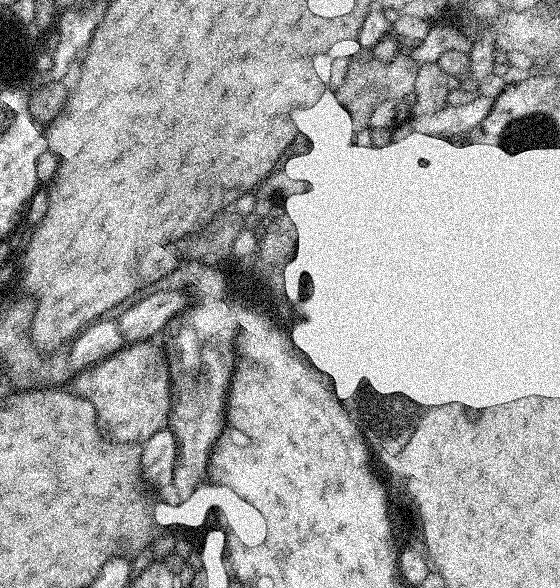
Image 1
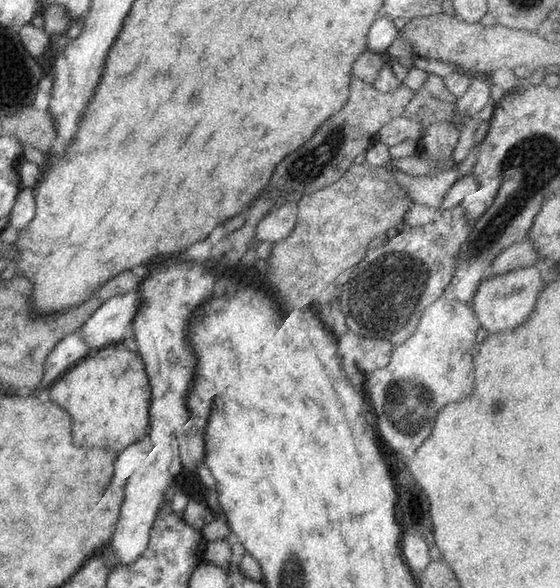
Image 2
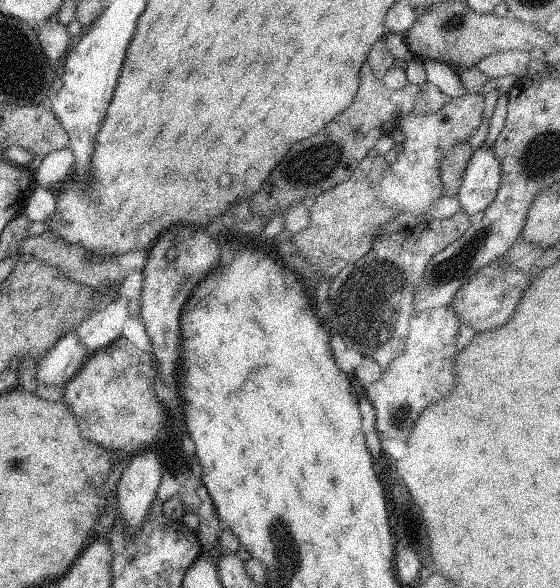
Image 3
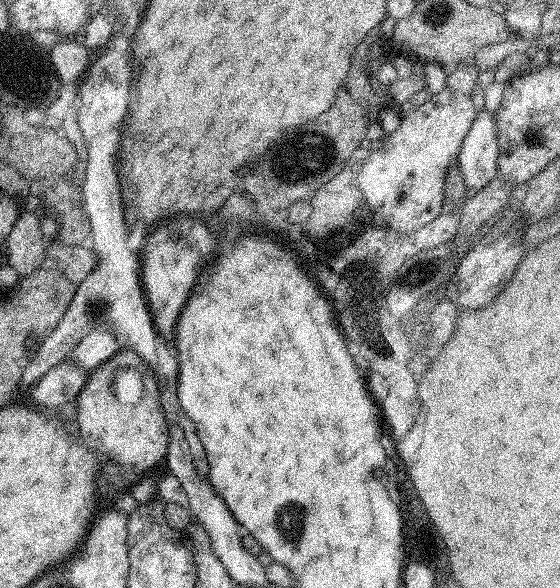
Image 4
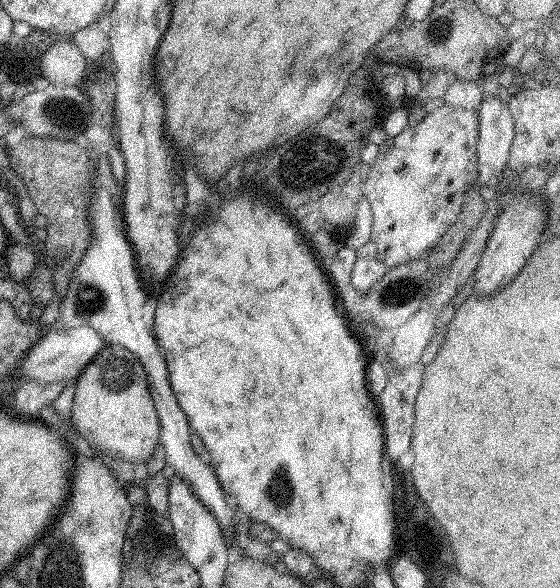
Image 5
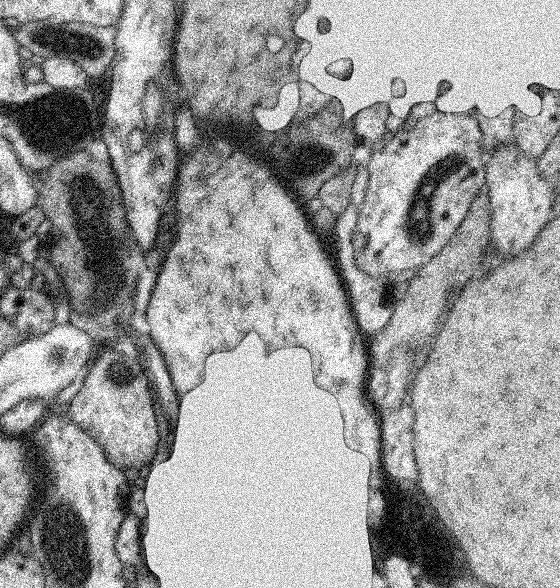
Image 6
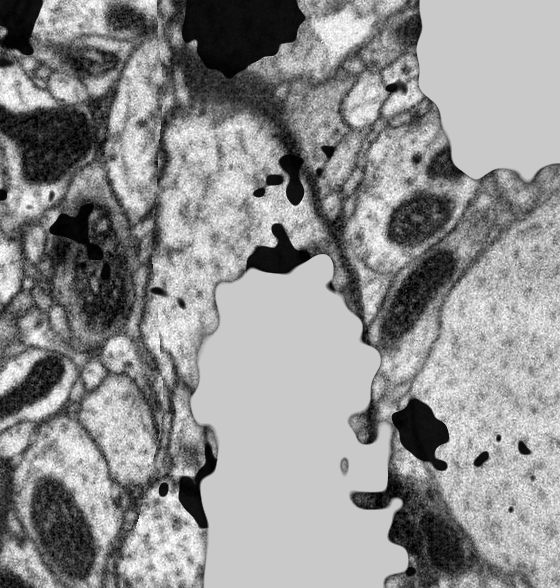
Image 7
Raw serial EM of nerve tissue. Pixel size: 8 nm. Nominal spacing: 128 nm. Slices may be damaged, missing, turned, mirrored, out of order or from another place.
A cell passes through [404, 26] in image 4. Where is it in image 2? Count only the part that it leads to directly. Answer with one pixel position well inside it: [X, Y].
[478, 50]

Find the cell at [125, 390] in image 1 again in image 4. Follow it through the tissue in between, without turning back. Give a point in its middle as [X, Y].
[136, 437]

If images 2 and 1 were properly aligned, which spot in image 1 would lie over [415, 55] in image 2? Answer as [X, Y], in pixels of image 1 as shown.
[417, 38]

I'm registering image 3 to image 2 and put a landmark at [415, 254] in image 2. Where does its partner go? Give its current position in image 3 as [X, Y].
[403, 262]

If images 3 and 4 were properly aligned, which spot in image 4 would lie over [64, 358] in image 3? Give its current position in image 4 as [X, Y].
[71, 367]

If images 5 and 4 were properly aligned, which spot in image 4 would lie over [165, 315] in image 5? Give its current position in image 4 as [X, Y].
[172, 324]

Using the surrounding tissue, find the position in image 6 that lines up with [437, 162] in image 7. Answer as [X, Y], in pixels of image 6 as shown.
[436, 174]

